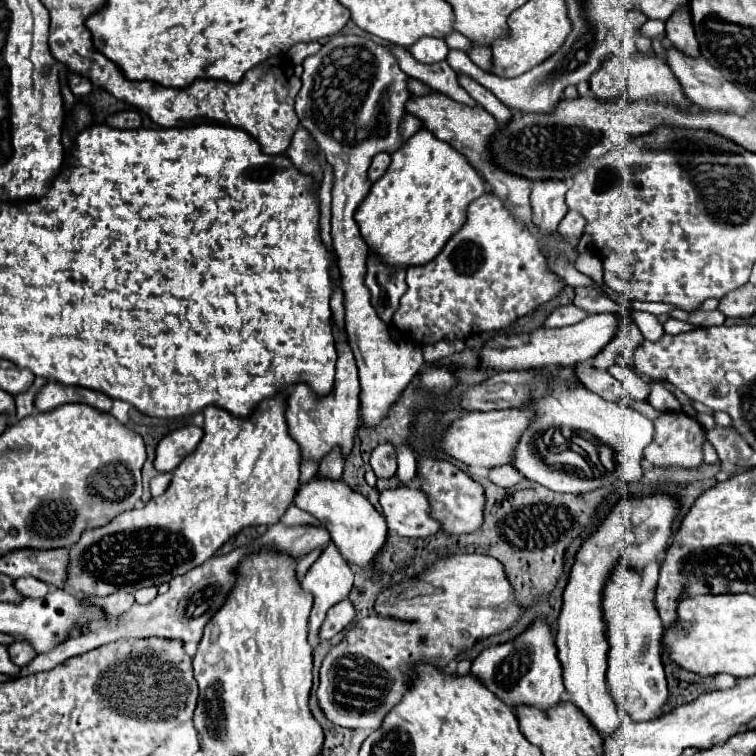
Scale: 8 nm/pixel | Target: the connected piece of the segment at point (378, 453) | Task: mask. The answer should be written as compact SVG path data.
M390 442L376 446L370 454L370 466L378 478L392 478L396 474L396 448Z

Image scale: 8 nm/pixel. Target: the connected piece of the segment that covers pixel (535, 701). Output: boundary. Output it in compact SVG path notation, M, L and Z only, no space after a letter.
M544 618L534 620L520 636L514 640L494 644L484 648L478 658L472 662L472 674L480 678L486 688L502 698L508 706L530 704L542 710L548 710L562 700L564 684L562 684L562 664L556 654L554 632L544 622Z

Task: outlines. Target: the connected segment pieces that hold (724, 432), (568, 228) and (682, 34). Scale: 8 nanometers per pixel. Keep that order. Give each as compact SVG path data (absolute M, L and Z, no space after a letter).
M714 426L712 430L706 432L706 438L716 448L720 462L744 464L752 456L752 448L744 442L740 434L736 434L734 428Z
M568 210L568 214L562 218L562 222L558 226L558 232L562 236L582 236L584 226L586 226L586 218L580 212Z
M678 8L672 18L666 20L666 36L668 40L682 50L684 54L698 56L698 42L694 38L694 28L692 28L692 16L688 8Z

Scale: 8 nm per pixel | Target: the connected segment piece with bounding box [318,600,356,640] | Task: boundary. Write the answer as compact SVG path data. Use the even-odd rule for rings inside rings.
M342 600L342 602L334 604L334 606L328 610L326 620L322 622L322 626L320 626L320 630L318 630L318 638L320 638L320 640L332 638L332 636L338 634L340 630L344 630L354 618L356 618L356 612L354 612L352 602Z

